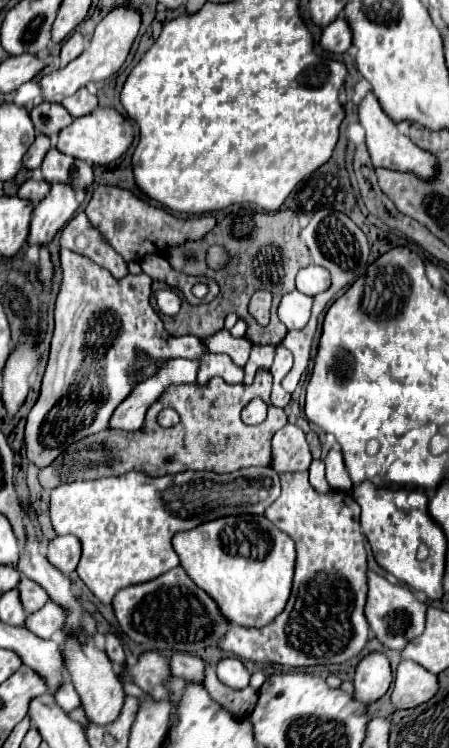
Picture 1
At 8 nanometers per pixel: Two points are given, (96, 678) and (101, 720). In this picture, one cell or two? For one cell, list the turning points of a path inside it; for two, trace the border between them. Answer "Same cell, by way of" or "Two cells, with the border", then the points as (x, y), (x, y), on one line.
Same cell, by way of (96, 709), (98, 719)

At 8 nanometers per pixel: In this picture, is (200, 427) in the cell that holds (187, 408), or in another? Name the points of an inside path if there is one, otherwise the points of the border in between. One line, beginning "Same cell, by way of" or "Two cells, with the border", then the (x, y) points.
Same cell, by way of (192, 424)

